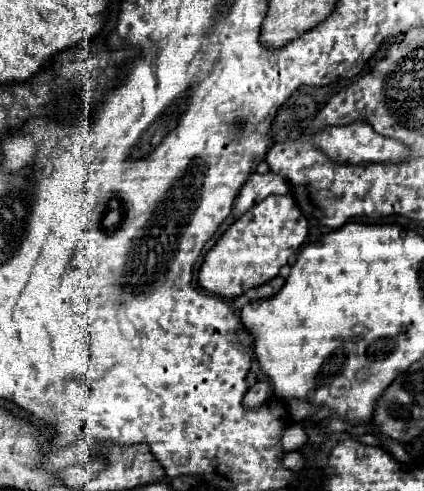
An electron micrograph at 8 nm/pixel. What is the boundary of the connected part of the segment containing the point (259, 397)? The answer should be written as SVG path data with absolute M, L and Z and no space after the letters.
M264 380L264 382L256 382L248 392L246 392L246 396L244 396L244 406L246 408L254 408L254 406L260 406L260 404L264 404L268 398L270 398L270 394L272 394L272 386Z

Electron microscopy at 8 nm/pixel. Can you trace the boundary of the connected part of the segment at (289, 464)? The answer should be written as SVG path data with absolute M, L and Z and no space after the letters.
M288 452L284 456L282 464L290 470L304 470L304 456L302 456L302 452Z

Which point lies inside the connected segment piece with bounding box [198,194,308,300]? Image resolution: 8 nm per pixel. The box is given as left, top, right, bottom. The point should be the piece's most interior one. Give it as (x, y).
(251, 252)

